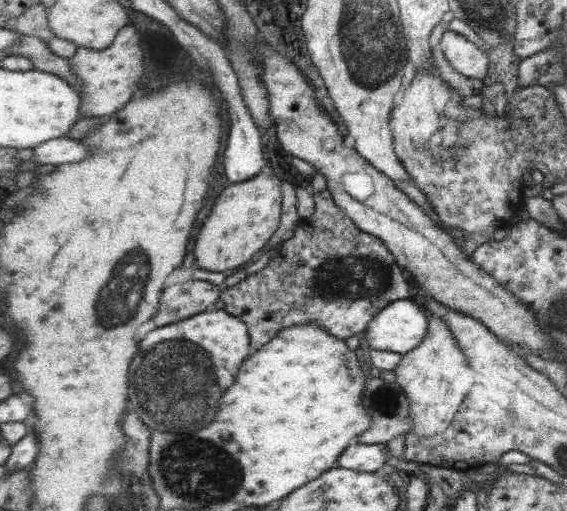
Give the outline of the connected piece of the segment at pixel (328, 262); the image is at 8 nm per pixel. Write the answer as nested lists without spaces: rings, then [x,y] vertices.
[[[327,190],[313,192],[311,194],[314,201],[313,214],[308,218],[298,220],[298,223],[295,225],[293,236],[280,245],[281,247],[278,255],[271,256],[265,267],[251,275],[245,276],[244,279],[240,280],[237,284],[221,288],[218,302],[223,303],[222,310],[225,311],[225,313],[240,318],[246,324],[246,329],[249,331],[252,351],[257,351],[261,345],[269,343],[279,331],[289,327],[289,325],[319,325],[322,326],[327,333],[331,333],[335,337],[344,340],[345,338],[354,335],[354,333],[359,334],[360,332],[365,331],[365,329],[367,329],[367,324],[371,323],[371,320],[375,319],[375,316],[383,311],[383,308],[387,307],[392,301],[406,299],[407,293],[409,293],[409,283],[403,279],[403,275],[401,275],[401,271],[399,271],[399,266],[394,260],[394,256],[382,245],[380,239],[357,229],[357,227],[353,225],[351,219],[342,212],[342,209],[337,207],[337,204],[333,200],[333,195]]]

